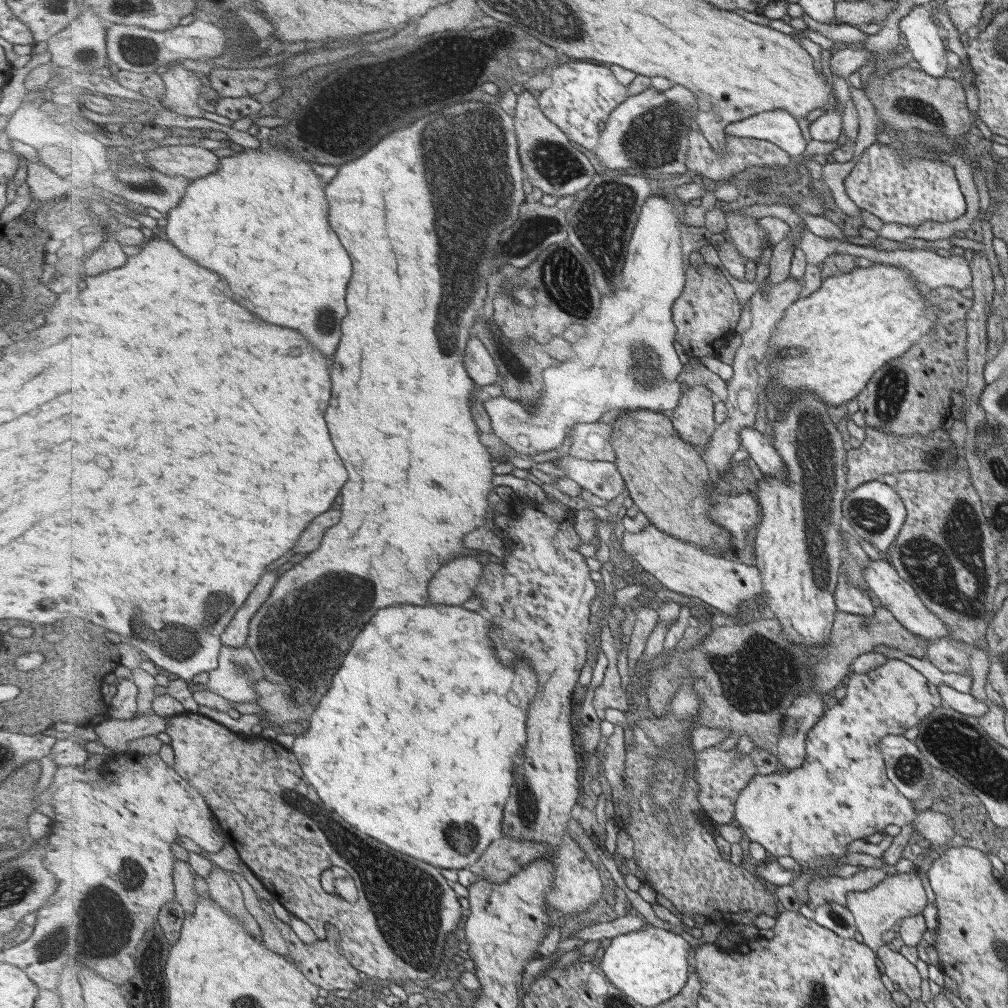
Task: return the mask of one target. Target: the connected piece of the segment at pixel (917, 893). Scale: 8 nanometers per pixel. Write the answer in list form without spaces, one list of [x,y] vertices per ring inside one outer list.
[[[903,872],[886,876],[873,888],[861,892],[848,892],[845,906],[852,912],[856,929],[863,938],[863,944],[876,950],[878,946],[885,945],[881,934],[887,930],[895,929],[903,918],[921,915],[921,910],[927,904],[923,886],[916,873]]]

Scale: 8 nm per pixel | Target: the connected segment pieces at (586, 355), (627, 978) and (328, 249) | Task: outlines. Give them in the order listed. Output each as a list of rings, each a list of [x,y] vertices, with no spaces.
[[[651,195],[647,200],[647,203],[641,209],[641,217],[637,222],[637,226],[633,230],[633,239],[629,242],[629,248],[627,250],[627,259],[625,259],[625,265],[623,265],[623,277],[624,286],[620,286],[618,290],[612,294],[603,294],[600,314],[597,315],[592,321],[585,324],[585,336],[582,336],[578,342],[571,344],[573,351],[575,352],[575,357],[569,359],[569,361],[556,363],[555,365],[544,369],[544,381],[546,382],[546,388],[544,388],[544,394],[542,394],[542,400],[534,402],[533,413],[529,414],[525,405],[520,401],[511,400],[511,398],[506,398],[504,395],[500,395],[495,398],[485,397],[484,405],[486,406],[486,411],[490,414],[492,418],[492,425],[494,432],[497,437],[499,437],[505,444],[507,444],[508,449],[513,453],[523,457],[532,456],[534,454],[543,454],[543,452],[549,452],[549,450],[564,450],[568,441],[567,428],[570,428],[570,433],[573,433],[573,428],[579,423],[594,423],[609,410],[626,410],[626,409],[651,409],[651,410],[661,410],[665,413],[672,413],[678,408],[680,401],[682,400],[681,385],[677,382],[677,376],[681,374],[683,370],[683,364],[675,352],[675,341],[678,337],[678,326],[674,321],[674,304],[679,297],[682,296],[682,292],[686,288],[687,284],[687,272],[685,271],[685,254],[683,254],[683,238],[681,238],[681,226],[682,224],[682,214],[681,210],[677,208],[675,200],[669,198],[668,195]]]
[[[647,926],[637,932],[622,934],[605,949],[601,968],[623,993],[643,1006],[654,1007],[677,996],[689,980],[691,946],[683,936],[663,928]]]
[[[261,128],[255,133],[260,142],[258,149],[245,149],[240,153],[235,153],[232,156],[221,158],[219,168],[214,173],[209,174],[205,178],[192,180],[188,186],[183,201],[179,207],[171,210],[169,215],[165,217],[167,220],[167,238],[179,248],[183,250],[183,254],[191,256],[193,260],[197,260],[201,266],[207,266],[209,270],[219,272],[235,290],[235,294],[241,298],[241,302],[255,314],[259,314],[261,318],[265,318],[271,324],[279,324],[279,326],[287,326],[287,328],[297,328],[301,330],[311,344],[315,344],[323,354],[331,356],[337,352],[337,346],[341,342],[341,320],[347,316],[347,284],[351,282],[351,274],[355,274],[353,262],[345,250],[345,246],[341,244],[339,236],[335,234],[335,230],[329,226],[329,202],[327,202],[327,194],[325,194],[325,186],[321,182],[321,178],[315,172],[311,163],[301,157],[301,154],[290,148],[281,148],[281,150],[271,144],[271,130]]]

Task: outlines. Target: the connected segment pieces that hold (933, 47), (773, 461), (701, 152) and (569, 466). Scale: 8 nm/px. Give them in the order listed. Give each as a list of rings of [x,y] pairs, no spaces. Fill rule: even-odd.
[[[915,5],[898,22],[899,30],[907,42],[907,49],[920,70],[932,77],[941,77],[948,70],[945,62],[944,33],[933,20],[932,12]]]
[[[751,427],[738,432],[741,448],[745,448],[764,477],[785,481],[785,465],[773,448],[769,433],[759,433]]]
[[[690,127],[686,137],[690,141],[690,151],[686,160],[689,172],[697,173],[705,178],[712,178],[714,181],[720,181],[729,178],[733,172],[739,172],[748,166],[786,166],[790,156],[775,146],[772,142],[757,140],[756,138],[737,138],[728,136],[726,141],[726,152],[715,150],[715,147],[704,136],[700,128]]]
[[[565,455],[551,460],[558,465],[566,477],[577,483],[581,489],[589,490],[605,502],[625,492],[627,485],[621,476],[617,463],[605,460],[583,460]]]

